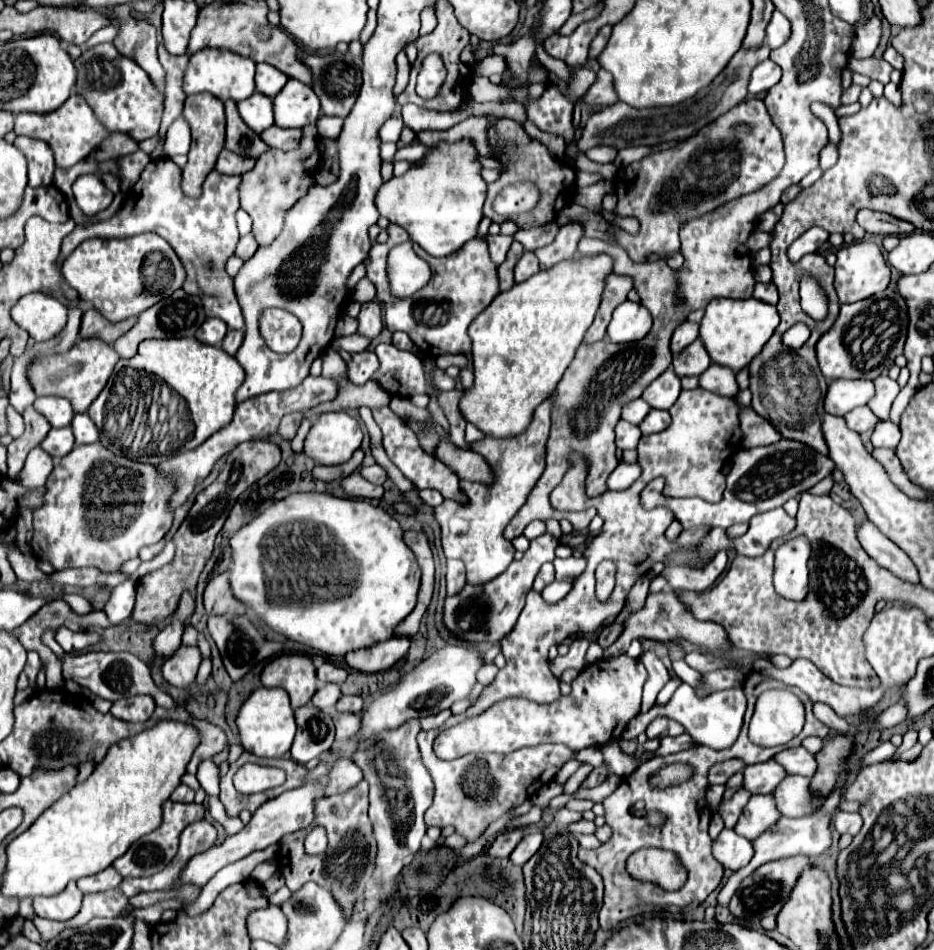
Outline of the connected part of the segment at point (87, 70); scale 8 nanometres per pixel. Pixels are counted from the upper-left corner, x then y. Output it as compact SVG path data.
M101 43L81 53L77 67L77 95L95 111L99 121L111 129L131 135L137 141L157 135L163 117L163 97L153 87L149 75L131 59L123 57L113 43Z

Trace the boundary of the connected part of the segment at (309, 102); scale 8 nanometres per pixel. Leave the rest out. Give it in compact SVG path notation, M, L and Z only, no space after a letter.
M289 79L281 93L273 99L275 123L279 127L305 127L319 117L319 97L309 85Z

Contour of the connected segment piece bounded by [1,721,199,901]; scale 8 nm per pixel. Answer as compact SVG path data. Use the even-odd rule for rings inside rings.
M161 721L109 749L87 781L75 785L41 817L7 845L7 865L1 875L5 897L51 897L69 881L107 869L139 837L161 823L161 805L179 785L185 765L197 747L197 729L185 723Z

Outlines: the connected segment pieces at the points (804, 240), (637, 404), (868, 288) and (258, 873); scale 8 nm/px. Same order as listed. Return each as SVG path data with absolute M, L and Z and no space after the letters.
M811 227L807 233L803 233L799 239L795 239L787 251L789 259L797 263L807 253L815 253L825 241L829 239L829 233L821 227Z
M635 399L635 401L631 401L629 405L625 405L623 407L623 419L625 421L629 421L629 423L633 423L633 425L639 425L643 419L645 419L645 415L651 411L651 407L647 405L647 401L643 401L643 399Z
M855 241L851 245L843 245L837 251L837 263L835 263L835 291L839 295L841 303L855 303L861 299L867 299L883 289L887 289L891 281L889 265L883 259L883 253L877 243L871 241Z
M261 863L261 865L257 865L257 867L253 869L251 879L257 881L257 883L265 883L267 879L271 879L271 877L275 875L275 871L277 871L275 865L271 865L271 863Z

